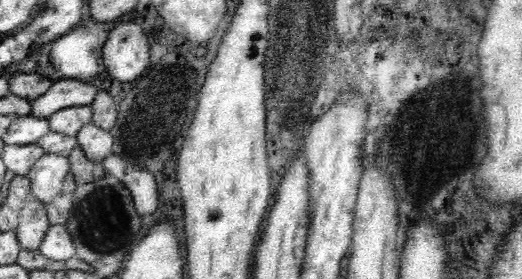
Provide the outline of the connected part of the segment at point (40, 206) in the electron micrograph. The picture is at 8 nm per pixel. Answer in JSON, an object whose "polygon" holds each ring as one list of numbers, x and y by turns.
{"polygon":[[35,197,27,198,16,229,20,247,29,251,39,250,50,226,46,204]]}

